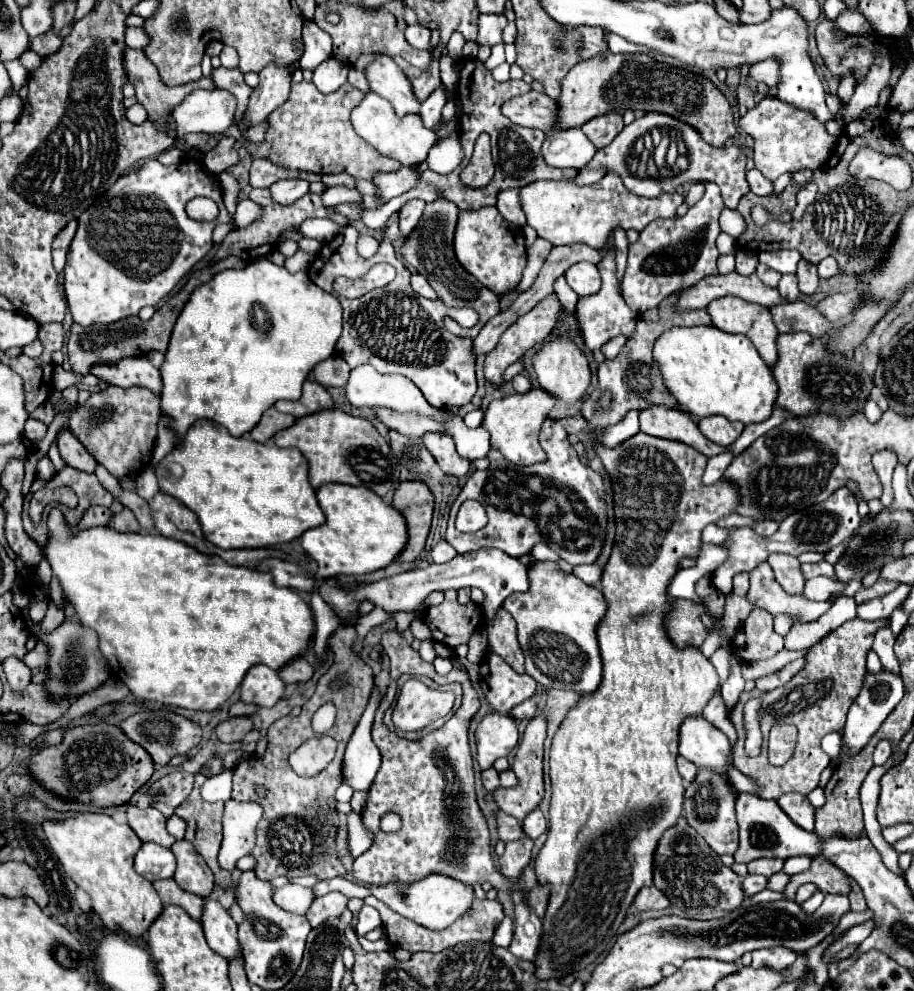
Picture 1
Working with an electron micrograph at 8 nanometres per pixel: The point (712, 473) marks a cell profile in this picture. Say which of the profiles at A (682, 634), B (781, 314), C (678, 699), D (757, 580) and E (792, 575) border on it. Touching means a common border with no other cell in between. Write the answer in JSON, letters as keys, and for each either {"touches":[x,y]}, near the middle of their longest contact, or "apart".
{"A":"apart","B":"apart","C":{"touches":[702,475]},"D":"apart","E":"apart"}

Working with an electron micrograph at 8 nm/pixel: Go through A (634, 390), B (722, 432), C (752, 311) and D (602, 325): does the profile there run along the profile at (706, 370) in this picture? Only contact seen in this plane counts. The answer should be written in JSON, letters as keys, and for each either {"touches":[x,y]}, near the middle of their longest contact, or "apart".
{"A":{"touches":[659,366]},"B":{"touches":[725,417]},"C":{"touches":[749,339]},"D":"apart"}

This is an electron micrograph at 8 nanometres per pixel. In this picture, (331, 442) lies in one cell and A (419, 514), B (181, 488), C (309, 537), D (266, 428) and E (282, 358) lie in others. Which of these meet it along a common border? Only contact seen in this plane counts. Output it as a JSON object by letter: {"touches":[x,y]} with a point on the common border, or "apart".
{"A":{"touches":[395,490]},"B":{"touches":[303,455]},"C":{"touches":[356,486]},"D":{"touches":[284,428]},"E":"apart"}

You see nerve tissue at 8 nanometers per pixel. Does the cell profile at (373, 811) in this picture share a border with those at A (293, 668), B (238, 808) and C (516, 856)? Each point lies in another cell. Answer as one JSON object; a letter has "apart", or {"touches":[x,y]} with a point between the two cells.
{"A":"apart","B":"apart","C":{"touches":[500,871]}}

